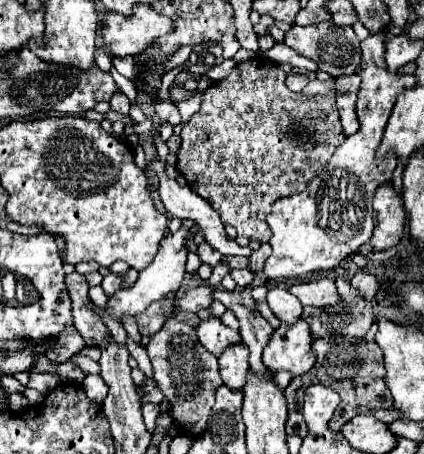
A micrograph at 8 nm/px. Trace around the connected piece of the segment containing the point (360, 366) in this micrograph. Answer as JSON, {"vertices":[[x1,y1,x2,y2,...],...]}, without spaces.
{"vertices":[[315,339,313,341,313,351,317,353,315,365,301,377,293,379,289,387,283,391,289,407,289,417,287,417,287,435,307,435,307,427,303,423,301,415,301,405,303,405,303,393,309,385,321,383,325,387,331,387,341,395,341,403,333,413,333,431,339,431,343,423,347,423,355,415,375,415,383,423,395,421,397,411,393,411,393,399,389,395,389,389,385,387,385,367,383,367,383,351,377,347,377,343,367,343,365,339]]}

